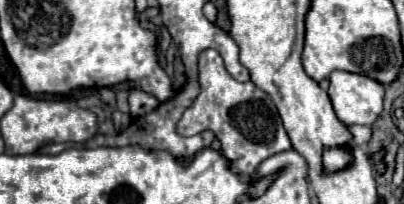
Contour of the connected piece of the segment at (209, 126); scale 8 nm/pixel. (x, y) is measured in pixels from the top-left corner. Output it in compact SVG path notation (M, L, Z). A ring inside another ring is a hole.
M206 50L198 60L200 68L200 94L190 108L182 114L176 132L182 136L194 136L204 130L212 130L222 142L224 156L232 162L234 172L248 178L256 172L258 164L266 158L290 150L290 138L278 118L278 110L270 96L252 82L234 80L224 68L222 56L216 50ZM266 106L266 108L264 108Z

